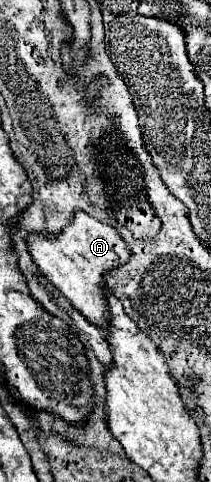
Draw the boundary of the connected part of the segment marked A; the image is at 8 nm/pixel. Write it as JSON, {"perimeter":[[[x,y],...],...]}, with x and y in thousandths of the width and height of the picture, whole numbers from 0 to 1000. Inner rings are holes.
{"perimeter":[[[393,436],[346,440],[346,456],[280,481],[242,490],[204,490],[185,481],[147,481],[128,494],[128,519],[175,548],[185,564],[450,676],[498,680],[507,668],[507,627],[488,614],[498,568],[611,535],[611,515],[564,490],[564,481],[403,444]]]}

